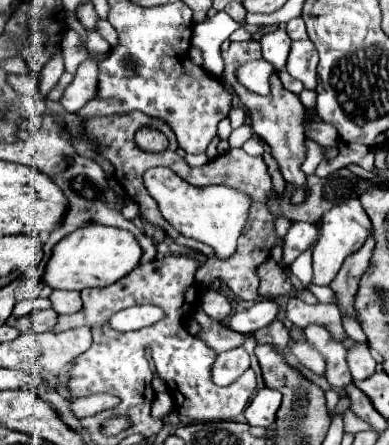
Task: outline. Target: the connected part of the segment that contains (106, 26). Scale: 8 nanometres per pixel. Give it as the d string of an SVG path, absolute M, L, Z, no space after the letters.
M99 20L99 34L101 34L113 48L119 44L119 40L117 40L117 32L115 32L115 28L113 28L107 20Z

